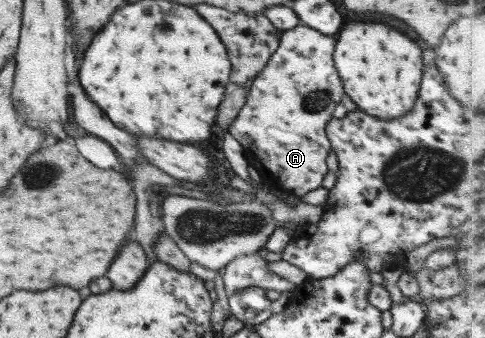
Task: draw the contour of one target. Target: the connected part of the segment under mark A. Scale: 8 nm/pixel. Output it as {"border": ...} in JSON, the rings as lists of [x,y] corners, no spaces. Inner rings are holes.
{"border":[[[298,24],[283,31],[276,51],[270,56],[264,69],[252,81],[246,101],[229,125],[227,132],[243,147],[243,155],[249,165],[255,167],[260,174],[261,184],[268,190],[288,191],[292,196],[303,196],[308,191],[322,187],[322,180],[328,173],[326,156],[331,149],[326,128],[333,118],[333,111],[342,101],[343,83],[334,67],[334,36],[326,35]]]}

